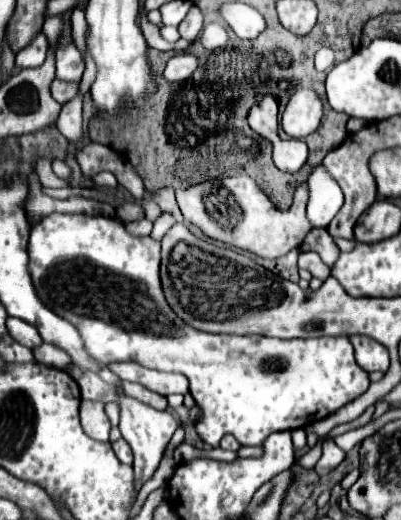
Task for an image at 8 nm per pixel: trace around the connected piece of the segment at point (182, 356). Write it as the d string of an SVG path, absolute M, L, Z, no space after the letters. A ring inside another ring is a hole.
M51 213L51 215L41 219L31 229L27 253L29 253L29 275L33 279L33 287L37 291L37 297L43 297L43 303L47 303L47 307L53 313L57 313L59 317L67 319L69 323L73 323L79 329L79 333L83 337L85 347L87 347L91 357L95 357L103 365L113 363L113 361L139 361L143 367L183 373L189 379L191 395L193 395L195 403L203 411L203 415L195 423L195 431L211 447L219 447L221 437L225 433L235 435L235 439L239 439L241 445L261 445L271 433L293 431L293 429L299 429L299 427L309 427L311 423L315 423L315 421L335 413L343 405L347 405L353 399L361 397L367 391L367 387L369 387L369 373L363 371L357 365L354 349L349 345L349 341L345 337L319 337L319 339L289 339L289 341L281 341L281 339L271 339L271 337L261 337L261 335L225 335L225 333L205 333L205 331L193 329L181 317L177 317L173 313L173 309L169 307L169 303L167 303L167 299L163 295L163 287L161 287L161 279L159 279L161 243L153 241L151 237L135 237L135 235L127 233L125 227L121 223L117 223L115 219L109 219L109 217L103 217L103 215L85 215L85 213Z

